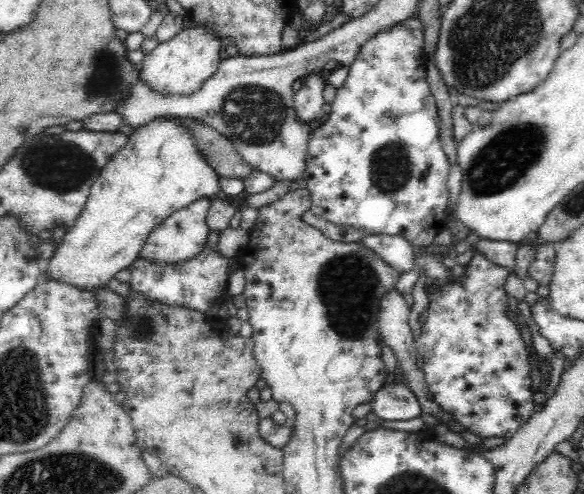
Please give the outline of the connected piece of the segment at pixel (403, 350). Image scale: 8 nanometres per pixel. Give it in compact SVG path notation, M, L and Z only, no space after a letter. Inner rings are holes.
M388 291L386 295L383 295L382 302L379 306L378 318L381 340L390 347L390 350L394 353L397 362L397 372L401 372L401 382L416 395L416 398L421 404L421 414L434 416L434 418L438 420L438 424L441 424L450 432L462 437L467 432L466 427L458 424L458 421L454 420L454 416L451 416L446 410L439 408L438 403L434 401L434 397L430 394L430 389L427 388L427 382L423 376L419 362L420 358L416 350L414 332L410 329L410 325L408 325L409 314L410 306L404 301L404 297L398 294L398 291Z

